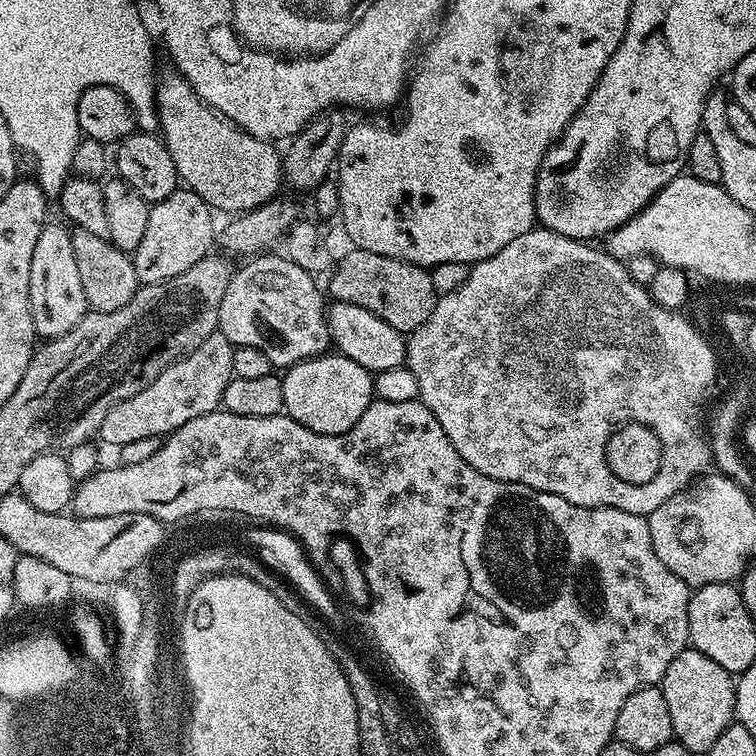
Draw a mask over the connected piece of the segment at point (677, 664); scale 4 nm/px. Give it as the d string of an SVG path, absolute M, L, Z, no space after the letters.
M686 647L682 654L666 666L666 674L659 685L670 709L670 726L675 743L694 754L707 754L718 742L718 734L734 722L736 715L736 680L733 673L722 670L714 658L706 658L694 647Z

